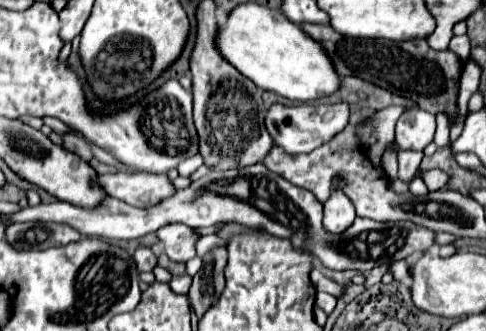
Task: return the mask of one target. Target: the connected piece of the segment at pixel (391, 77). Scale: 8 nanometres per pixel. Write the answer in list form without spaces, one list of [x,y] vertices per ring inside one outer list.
[[[309,26],[303,30],[311,34],[323,48],[331,54],[335,68],[341,76],[359,76],[367,82],[373,82],[381,88],[387,88],[399,96],[411,98],[419,108],[437,114],[445,110],[447,114],[455,112],[455,100],[459,90],[461,76],[461,60],[449,50],[433,50],[425,40],[419,42],[387,42],[387,40],[361,40],[361,38],[345,38],[331,26]]]

